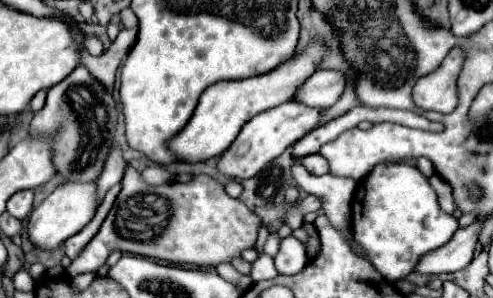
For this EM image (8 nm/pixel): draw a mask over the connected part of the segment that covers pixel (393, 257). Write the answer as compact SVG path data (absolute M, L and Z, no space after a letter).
M404 162L378 164L372 174L358 184L352 200L352 218L356 218L356 226L352 220L354 238L388 282L408 276L414 270L416 258L440 248L458 230L458 220L440 210L428 178Z

